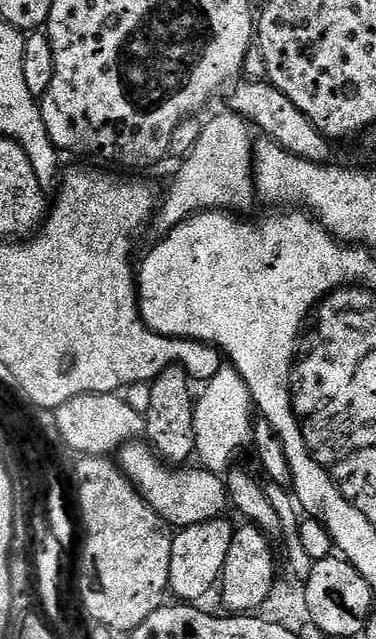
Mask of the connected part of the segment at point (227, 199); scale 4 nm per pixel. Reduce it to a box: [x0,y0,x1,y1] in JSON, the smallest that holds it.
[150,111,258,238]

